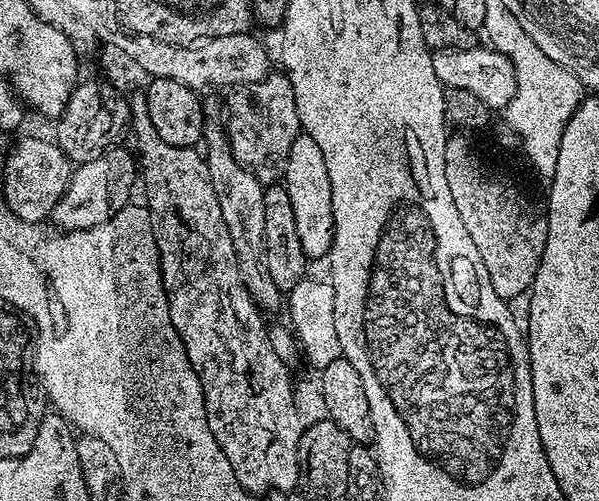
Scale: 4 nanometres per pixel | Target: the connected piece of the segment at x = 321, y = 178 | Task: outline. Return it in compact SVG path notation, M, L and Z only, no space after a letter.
M302 133L295 137L295 145L291 145L283 185L287 189L287 197L291 197L295 226L299 232L299 242L303 245L306 260L324 260L333 244L331 177L327 177L327 165L323 162L323 153L319 150L319 144L311 141L309 135Z

